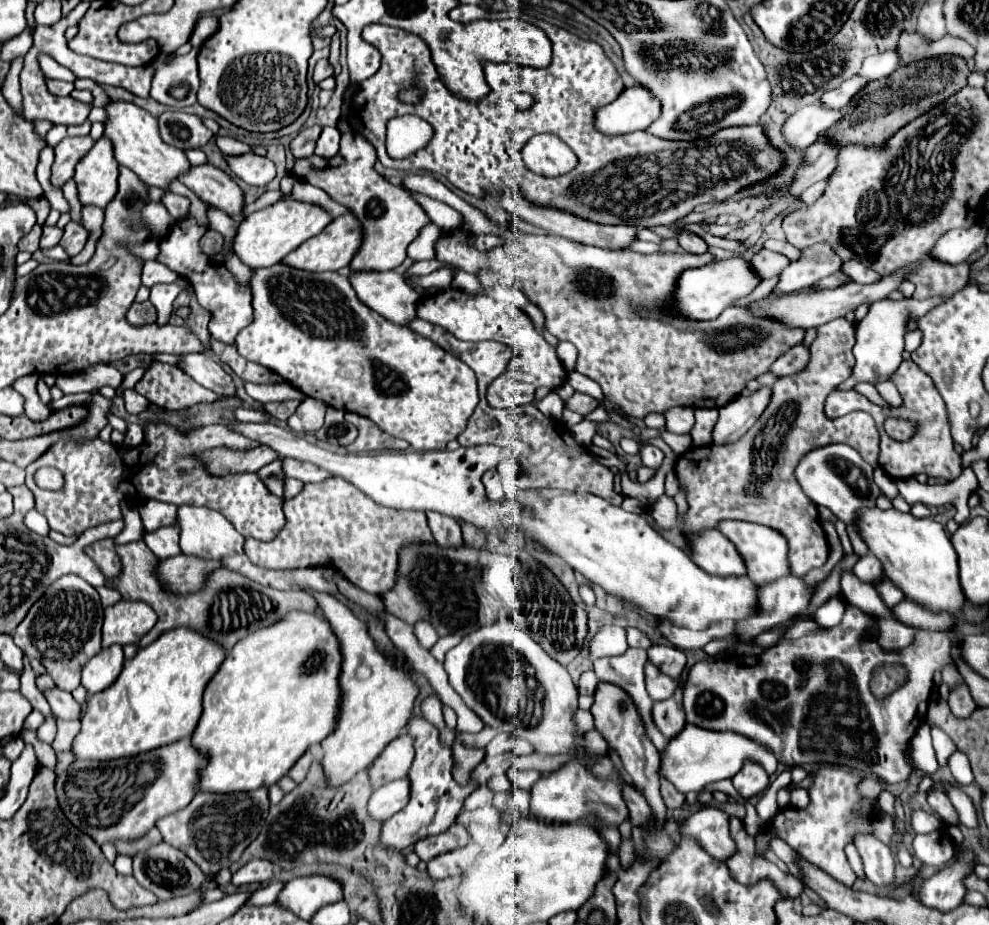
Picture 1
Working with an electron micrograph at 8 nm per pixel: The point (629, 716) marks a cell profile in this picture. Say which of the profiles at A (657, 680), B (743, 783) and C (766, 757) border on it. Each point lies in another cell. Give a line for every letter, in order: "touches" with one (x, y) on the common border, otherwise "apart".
A: apart
B: apart
C: touches (659, 766)

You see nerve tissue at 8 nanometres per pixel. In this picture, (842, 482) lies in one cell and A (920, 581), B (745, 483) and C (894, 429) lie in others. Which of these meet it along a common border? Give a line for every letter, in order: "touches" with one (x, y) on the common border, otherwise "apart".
A: touches (861, 508)
B: touches (824, 446)
C: apart

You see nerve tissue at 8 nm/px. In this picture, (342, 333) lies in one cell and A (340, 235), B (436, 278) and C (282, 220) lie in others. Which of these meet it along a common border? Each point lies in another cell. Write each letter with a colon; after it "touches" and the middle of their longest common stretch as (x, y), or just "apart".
A: touches (306, 270)
B: apart
C: touches (266, 266)

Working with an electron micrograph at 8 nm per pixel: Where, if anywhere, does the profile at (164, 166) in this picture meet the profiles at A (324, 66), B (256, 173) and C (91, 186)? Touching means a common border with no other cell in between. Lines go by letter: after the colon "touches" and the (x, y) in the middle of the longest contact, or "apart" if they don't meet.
A: apart
B: apart
C: touches (113, 149)

